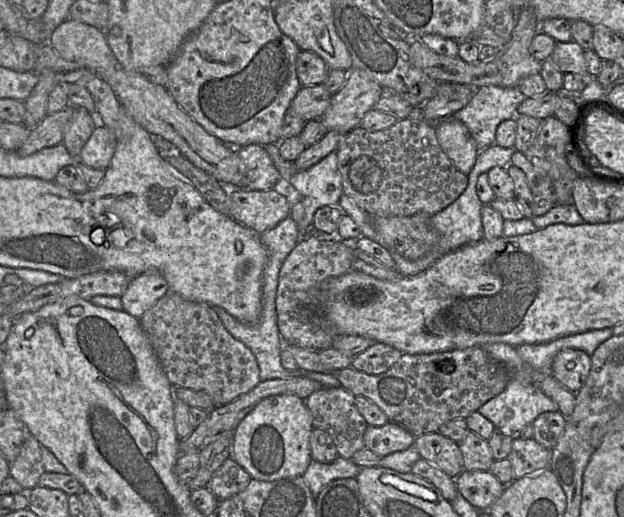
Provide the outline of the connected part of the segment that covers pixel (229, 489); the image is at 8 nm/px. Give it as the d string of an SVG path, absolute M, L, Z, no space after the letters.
M229 457L212 475L206 488L217 499L225 500L243 491L251 480L251 475L232 457Z

